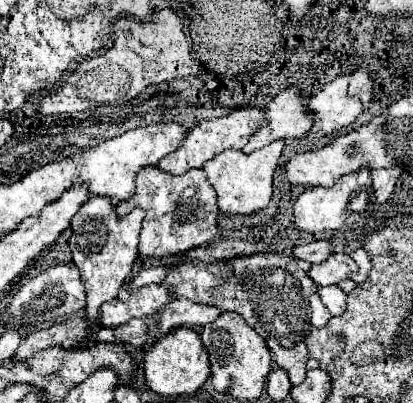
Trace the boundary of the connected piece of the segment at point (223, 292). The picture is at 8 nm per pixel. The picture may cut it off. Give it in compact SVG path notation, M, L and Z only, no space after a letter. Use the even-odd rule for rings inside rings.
M257 252L249 256L237 256L215 262L201 260L179 262L173 266L173 270L161 284L133 290L125 300L115 298L103 304L99 326L113 328L131 318L151 316L155 312L161 312L171 300L185 296L199 304L237 312L239 316L245 318L247 324L251 324L251 328L259 336L275 338L281 346L295 346L311 330L309 296L317 292L315 282L307 278L307 268L311 268L309 262L273 252Z

